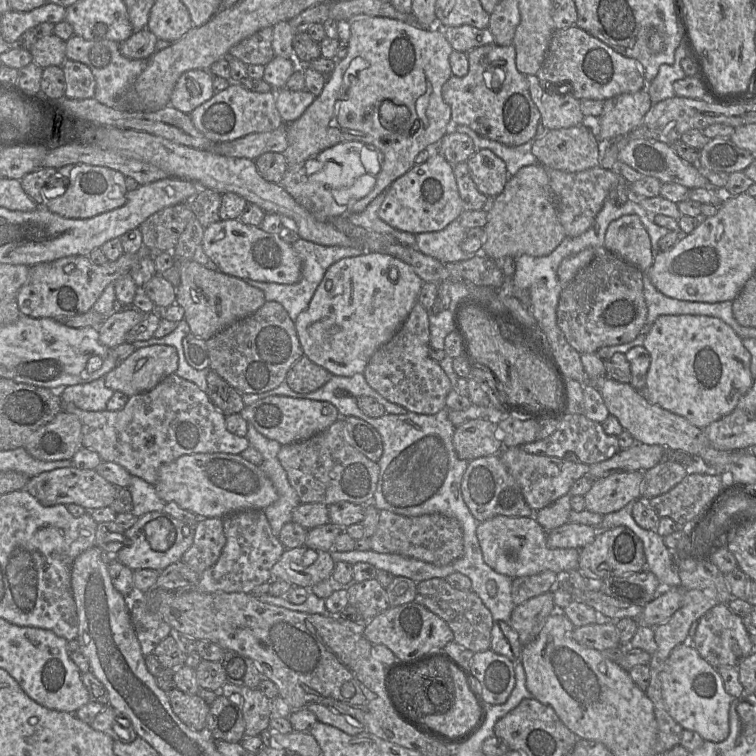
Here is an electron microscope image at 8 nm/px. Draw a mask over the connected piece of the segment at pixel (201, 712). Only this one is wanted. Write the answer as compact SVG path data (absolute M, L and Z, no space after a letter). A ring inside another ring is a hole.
M173 688L167 693L171 707L180 720L195 731L206 731L210 705L198 695L188 695Z

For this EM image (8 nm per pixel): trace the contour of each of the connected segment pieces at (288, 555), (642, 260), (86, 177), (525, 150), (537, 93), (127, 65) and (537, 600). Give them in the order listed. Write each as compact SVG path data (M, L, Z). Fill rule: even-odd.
M305 546L286 549L270 572L270 580L283 580L293 587L310 589L315 584L331 579L335 562L331 553L316 551L317 558L309 566L304 566L302 555Z
M623 215L607 228L605 250L639 268L644 274L653 264L650 237L637 215Z
M69 164L58 168L54 175L54 186L61 186L57 193L47 195L45 207L62 217L70 219L87 219L124 205L128 189L125 176L114 169L105 166L89 164Z
M457 124L455 131L467 134L478 149L489 149L506 164L509 177L515 175L522 167L537 163L536 157L532 154L532 142L526 142L519 146L507 146L497 141L487 139L470 127Z
M537 75L525 76L531 99L541 114L540 122L547 129L556 130L586 124L586 118L581 111L581 100L572 95L568 86L562 90L547 87L551 89L547 91Z
M73 35L66 41L66 59L87 65L92 71L96 88L94 98L109 107L121 107L121 97L144 71L148 59L128 59L119 50L119 43L109 40L89 41Z
M552 591L533 597L514 607L510 625L517 632L522 647L535 640L546 619L556 610Z

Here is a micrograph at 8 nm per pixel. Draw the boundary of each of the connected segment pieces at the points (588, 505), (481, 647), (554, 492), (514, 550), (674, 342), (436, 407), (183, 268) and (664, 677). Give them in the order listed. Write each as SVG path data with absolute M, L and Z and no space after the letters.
M629 471L611 474L593 481L591 489L584 495L585 509L600 515L616 512L626 506L630 501L641 497L641 482L643 472Z
M431 578L417 583L414 601L445 621L458 645L474 653L490 649L494 620L489 609L472 590L458 590L443 578Z
M521 447L503 448L498 454L509 474L519 486L529 507L538 511L569 493L572 484L589 473L590 466L581 462L570 462L563 458L530 454Z
M496 515L478 524L477 539L485 563L497 573L511 579L534 575L549 570L558 575L578 569L579 550L576 548L549 548L546 543L547 532L536 519Z
M661 315L643 346L651 358L644 397L701 429L730 414L753 385L751 354L743 346L742 338L719 318Z
M418 301L395 335L375 351L363 375L367 383L388 401L399 404L409 412L432 415L446 407L446 397L453 388L440 364L430 356L429 311Z
M175 258L174 266L180 274L176 304L183 308L184 319L191 333L205 341L235 321L253 314L266 302L263 291L249 285L244 279L211 270L194 259Z
M675 646L660 674L662 696L671 717L685 730L697 732L704 740L724 741L729 735L729 709L732 697L725 691L718 671L694 647Z

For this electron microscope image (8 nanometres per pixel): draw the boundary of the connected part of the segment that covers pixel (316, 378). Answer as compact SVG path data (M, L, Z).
M303 355L289 369L285 382L295 392L311 393L326 384L333 374Z

